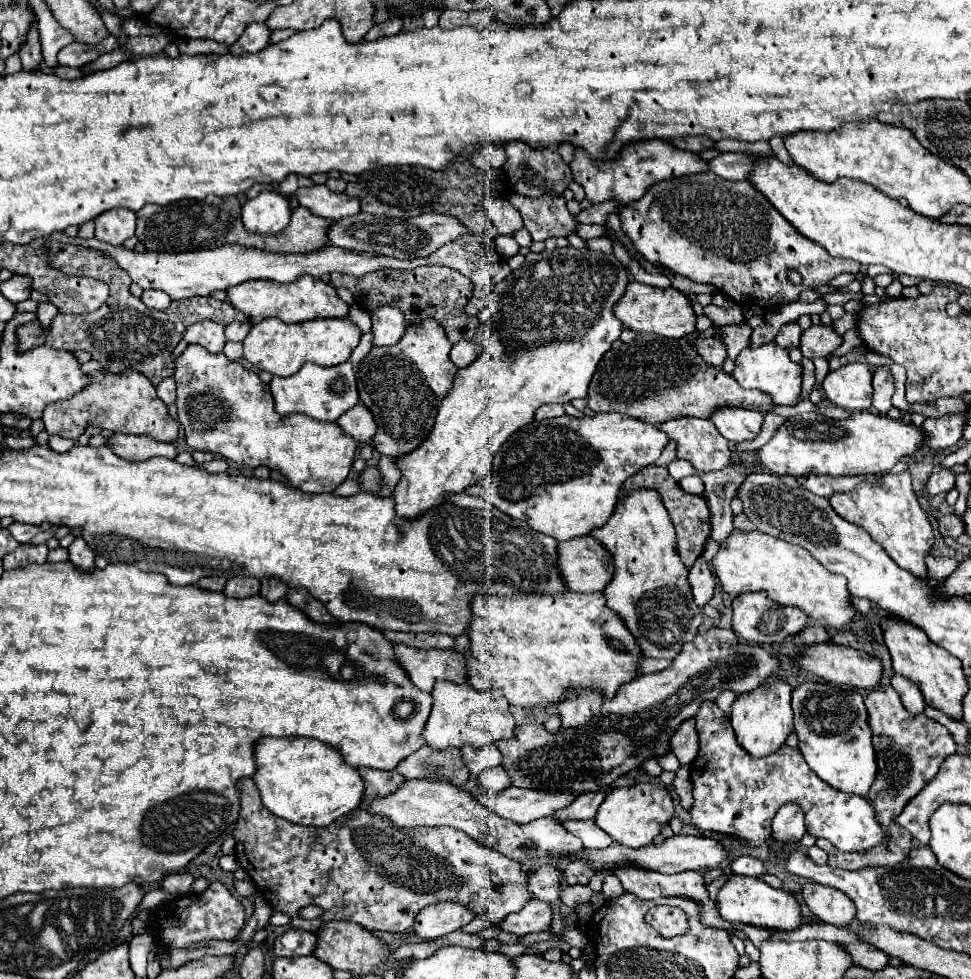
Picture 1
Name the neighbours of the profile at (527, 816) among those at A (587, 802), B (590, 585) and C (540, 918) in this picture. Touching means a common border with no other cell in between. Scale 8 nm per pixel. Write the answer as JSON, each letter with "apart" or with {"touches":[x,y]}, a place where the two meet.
{"A":{"touches":[565,806]},"B":"apart","C":"apart"}

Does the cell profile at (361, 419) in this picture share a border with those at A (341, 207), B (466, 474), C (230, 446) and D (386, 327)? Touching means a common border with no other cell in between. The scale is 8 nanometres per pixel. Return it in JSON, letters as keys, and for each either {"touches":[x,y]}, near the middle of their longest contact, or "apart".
{"A":"apart","B":"apart","C":{"touches":[346,433]},"D":"apart"}

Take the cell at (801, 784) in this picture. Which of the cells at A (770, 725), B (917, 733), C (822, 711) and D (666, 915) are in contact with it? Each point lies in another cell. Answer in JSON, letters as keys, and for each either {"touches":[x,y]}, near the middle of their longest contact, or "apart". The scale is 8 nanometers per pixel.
{"A":{"touches":[747,751]},"B":{"touches":[879,825]},"C":{"touches":[823,780]},"D":"apart"}

